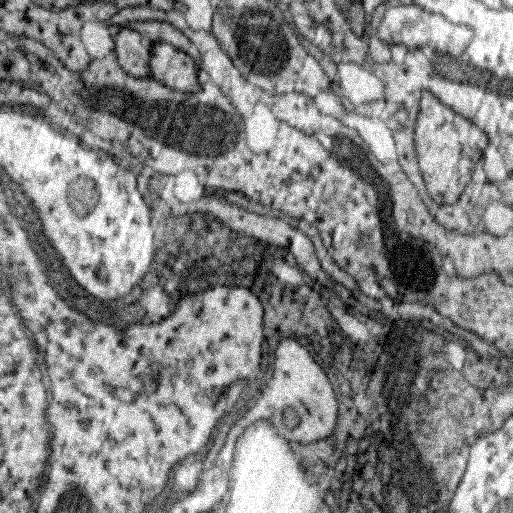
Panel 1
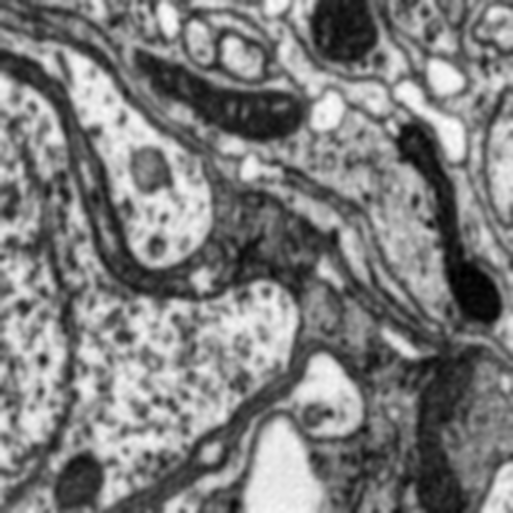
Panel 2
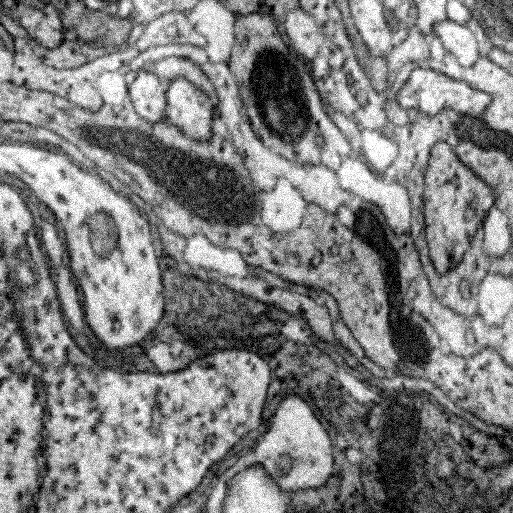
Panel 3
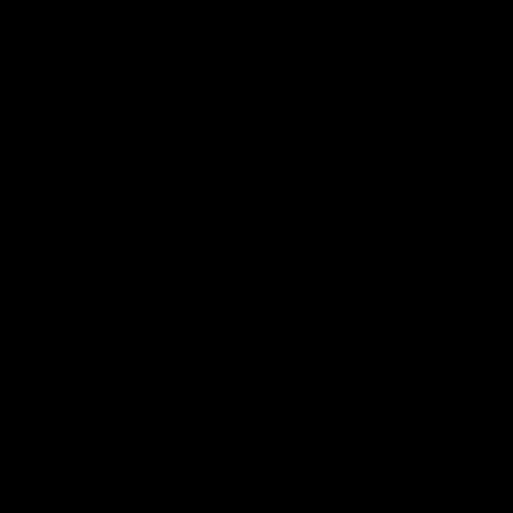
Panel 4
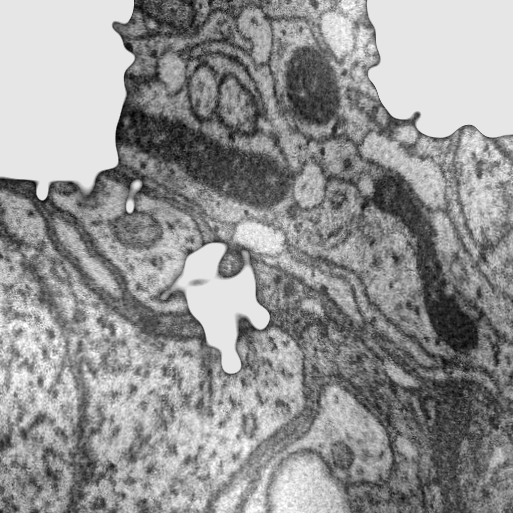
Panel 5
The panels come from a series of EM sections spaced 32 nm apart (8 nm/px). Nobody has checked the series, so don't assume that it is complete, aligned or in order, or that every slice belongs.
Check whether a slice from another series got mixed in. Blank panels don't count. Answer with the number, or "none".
none

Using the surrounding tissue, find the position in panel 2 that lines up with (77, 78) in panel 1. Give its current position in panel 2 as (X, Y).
(146, 49)

